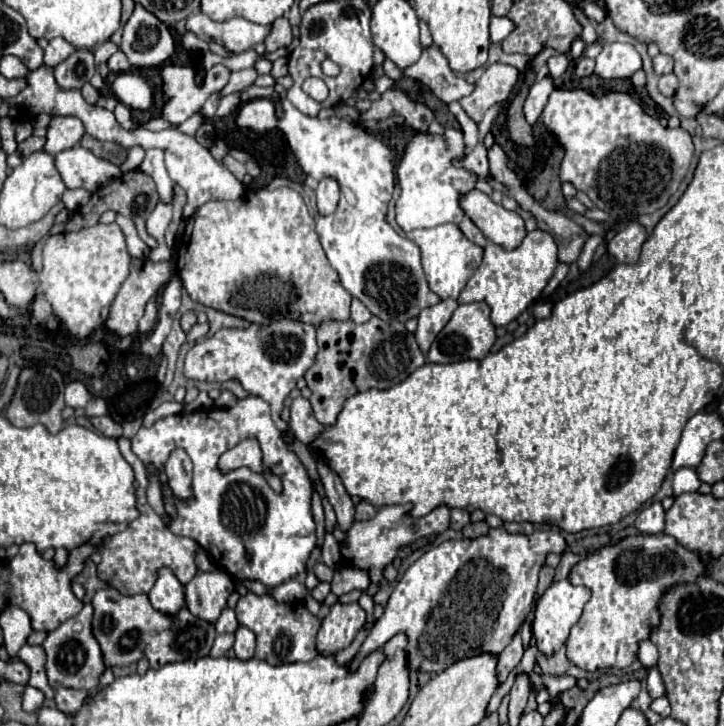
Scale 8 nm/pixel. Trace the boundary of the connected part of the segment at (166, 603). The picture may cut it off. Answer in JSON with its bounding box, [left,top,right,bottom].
[149,569,185,615]

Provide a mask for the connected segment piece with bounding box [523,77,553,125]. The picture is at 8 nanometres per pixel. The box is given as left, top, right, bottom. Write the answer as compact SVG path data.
M545 77L545 79L537 81L537 83L531 87L529 97L527 97L527 101L525 101L525 107L523 107L527 123L533 125L533 123L539 119L539 115L541 115L545 103L547 103L551 91L553 91L553 81L551 81L551 77Z

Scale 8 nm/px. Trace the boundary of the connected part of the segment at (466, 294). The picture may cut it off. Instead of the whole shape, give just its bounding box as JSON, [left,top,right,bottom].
[459,229,559,327]

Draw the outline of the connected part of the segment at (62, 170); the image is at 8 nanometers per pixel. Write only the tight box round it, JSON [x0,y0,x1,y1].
[55,145,119,191]

